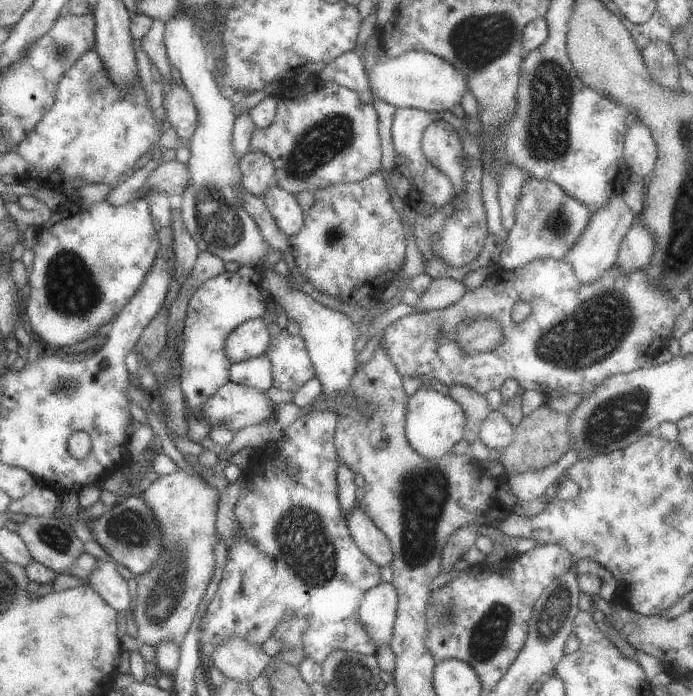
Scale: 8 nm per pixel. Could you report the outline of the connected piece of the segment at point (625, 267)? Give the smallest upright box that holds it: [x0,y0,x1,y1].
[614,222,654,272]

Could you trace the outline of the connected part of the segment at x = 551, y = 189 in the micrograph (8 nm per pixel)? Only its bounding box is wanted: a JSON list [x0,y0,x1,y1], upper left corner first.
[495,178,591,270]

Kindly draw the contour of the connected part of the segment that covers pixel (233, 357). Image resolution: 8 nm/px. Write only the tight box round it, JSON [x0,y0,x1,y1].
[222,317,269,364]

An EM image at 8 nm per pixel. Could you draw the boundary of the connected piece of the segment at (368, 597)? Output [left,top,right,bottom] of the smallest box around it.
[356,582,396,650]

